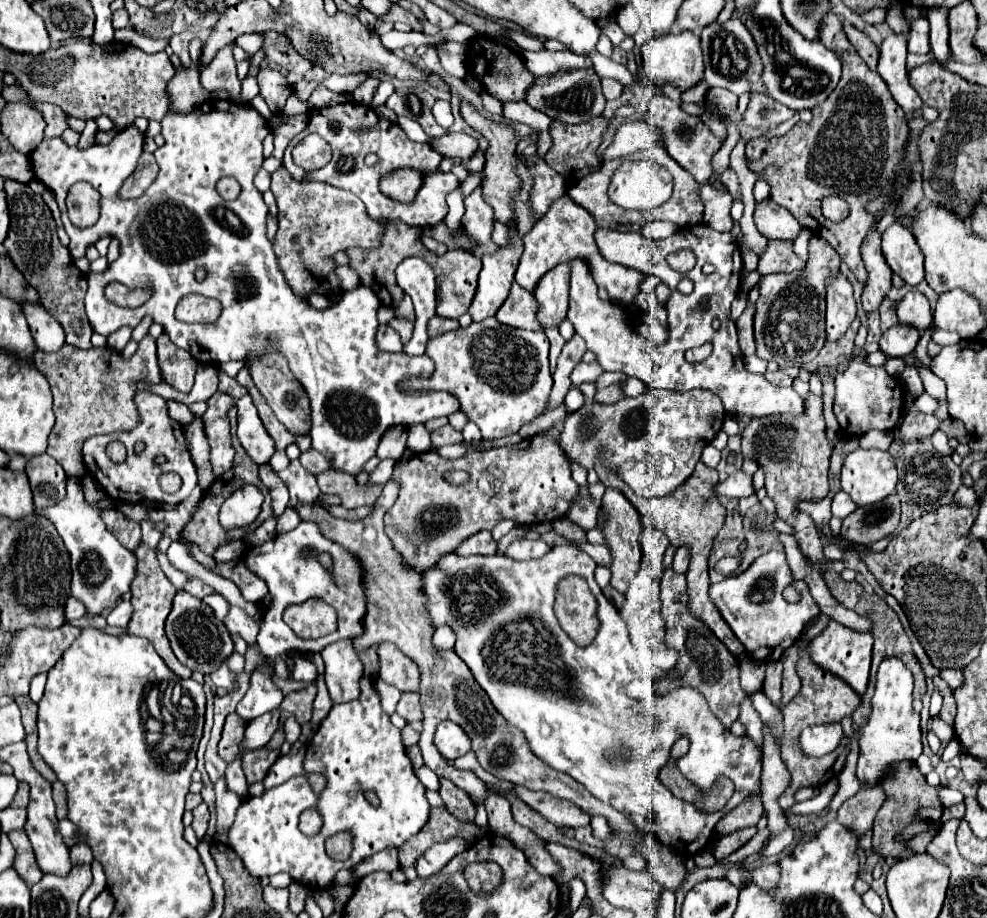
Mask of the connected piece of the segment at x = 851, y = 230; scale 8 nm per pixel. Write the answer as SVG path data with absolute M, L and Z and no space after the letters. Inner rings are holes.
M829 12L817 38L841 58L843 74L837 90L833 90L821 106L813 108L811 124L797 122L781 138L755 138L747 144L745 154L757 160L749 168L771 182L771 200L785 206L803 228L825 238L851 268L857 282L865 286L867 270L861 262L861 242L875 224L867 206L881 194L889 198L889 214L899 206L911 178L911 172L905 172L909 126L905 112L889 94L885 80L865 66L863 58L845 38L839 16ZM827 196L839 196L849 204L851 212L845 220L831 222L823 216L821 200Z

